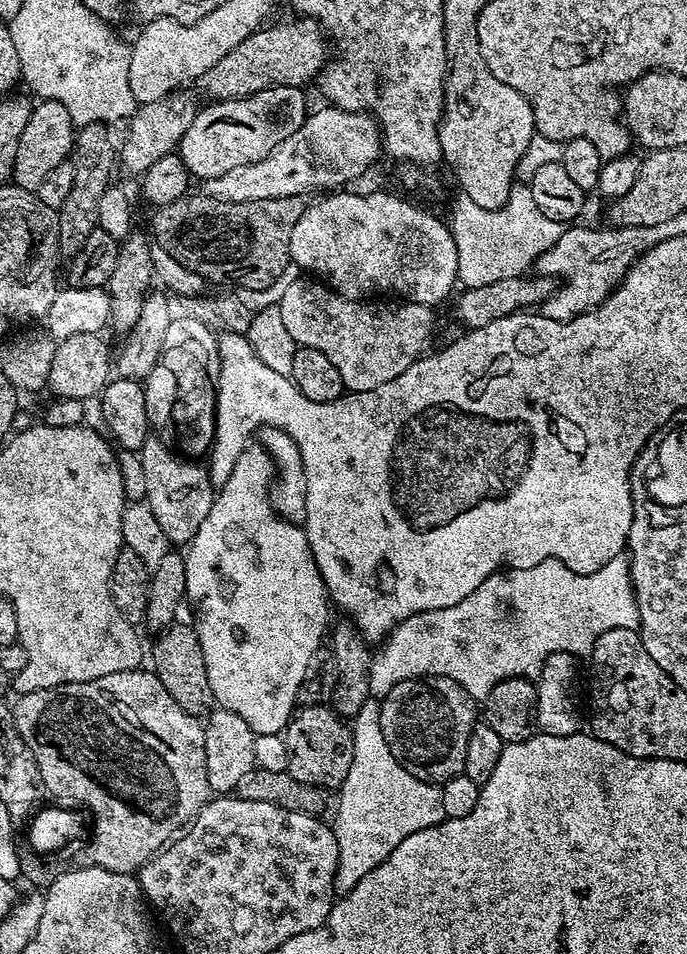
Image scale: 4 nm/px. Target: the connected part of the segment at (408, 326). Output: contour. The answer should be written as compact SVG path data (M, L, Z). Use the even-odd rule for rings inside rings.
M304 279L308 280L292 280L285 286L284 293L278 301L282 322L297 346L322 350L322 354L330 358L338 374L342 374L342 382L348 392L374 390L374 386L382 386L382 382L390 382L398 378L402 370L406 370L415 360L420 359L425 351L424 343L432 332L433 309L429 305L396 298L385 299L388 300L385 304L376 304L380 302L373 302L368 298L351 300L345 296L339 296L328 287L327 283L319 279Z

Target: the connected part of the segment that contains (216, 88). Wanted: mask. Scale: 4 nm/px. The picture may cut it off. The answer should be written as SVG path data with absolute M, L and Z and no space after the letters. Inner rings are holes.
M295 19L289 24L269 23L257 28L250 38L238 42L230 54L210 66L198 81L198 87L209 96L207 99L240 100L267 88L304 88L311 80L313 83L326 63L329 45L318 21Z

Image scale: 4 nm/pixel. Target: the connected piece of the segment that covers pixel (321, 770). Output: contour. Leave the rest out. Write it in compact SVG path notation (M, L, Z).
M308 704L297 707L288 719L282 733L284 756L288 759L286 770L294 779L303 784L325 790L339 789L350 774L350 762L354 758L354 742L351 727L331 707Z

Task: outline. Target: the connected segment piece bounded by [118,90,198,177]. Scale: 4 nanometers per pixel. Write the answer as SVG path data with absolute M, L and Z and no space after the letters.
M177 90L158 102L139 105L126 124L128 137L124 144L122 140L122 147L118 152L119 167L122 166L130 175L139 177L146 170L150 170L150 166L154 166L158 158L176 152L180 139L186 134L186 130L190 130L197 111L198 103L196 104L188 90Z

